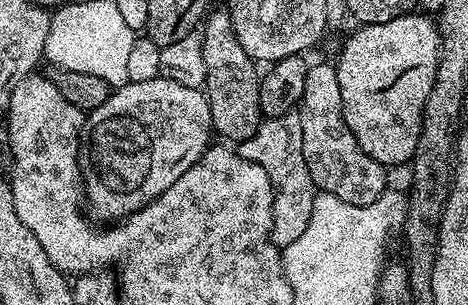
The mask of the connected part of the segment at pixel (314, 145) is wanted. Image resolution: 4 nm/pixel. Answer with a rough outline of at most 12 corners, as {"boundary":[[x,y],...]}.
{"boundary":[[339,129],[301,141],[309,177],[324,195],[373,205],[388,190],[382,167]]}

